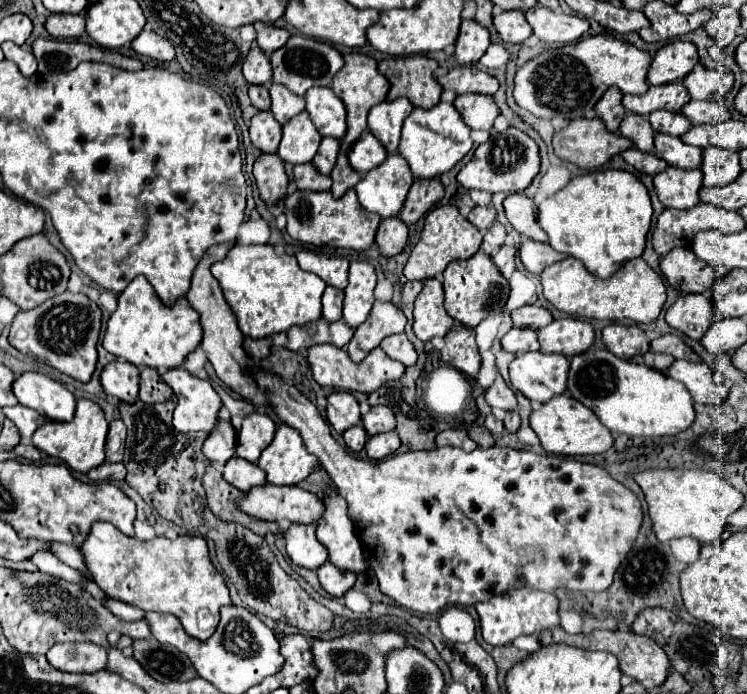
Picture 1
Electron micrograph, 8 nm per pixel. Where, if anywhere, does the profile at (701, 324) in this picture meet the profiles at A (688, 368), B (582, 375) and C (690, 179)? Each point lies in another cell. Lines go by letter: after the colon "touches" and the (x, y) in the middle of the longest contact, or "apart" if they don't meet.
A: apart
B: apart
C: apart

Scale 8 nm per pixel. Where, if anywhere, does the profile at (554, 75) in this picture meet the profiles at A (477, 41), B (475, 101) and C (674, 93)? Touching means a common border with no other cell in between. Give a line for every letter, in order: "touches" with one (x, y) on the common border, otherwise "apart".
A: apart
B: apart
C: touches (637, 94)

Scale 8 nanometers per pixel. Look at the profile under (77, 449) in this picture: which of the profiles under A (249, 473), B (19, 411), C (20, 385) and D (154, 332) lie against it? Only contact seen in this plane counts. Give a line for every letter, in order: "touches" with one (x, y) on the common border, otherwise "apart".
A: apart
B: touches (36, 429)
C: touches (65, 421)
D: apart

